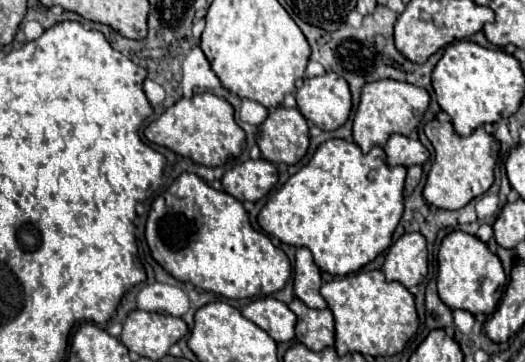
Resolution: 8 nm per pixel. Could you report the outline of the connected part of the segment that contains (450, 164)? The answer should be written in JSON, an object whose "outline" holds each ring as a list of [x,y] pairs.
{"outline":[[[438,119],[426,123],[424,133],[434,145],[434,153],[436,153],[422,191],[424,199],[430,205],[436,205],[438,209],[446,209],[446,211],[462,209],[474,197],[484,195],[490,189],[490,185],[494,183],[494,165],[498,157],[498,143],[490,133],[486,133],[480,127],[472,135],[460,137],[454,133],[450,121],[438,121]]]}

